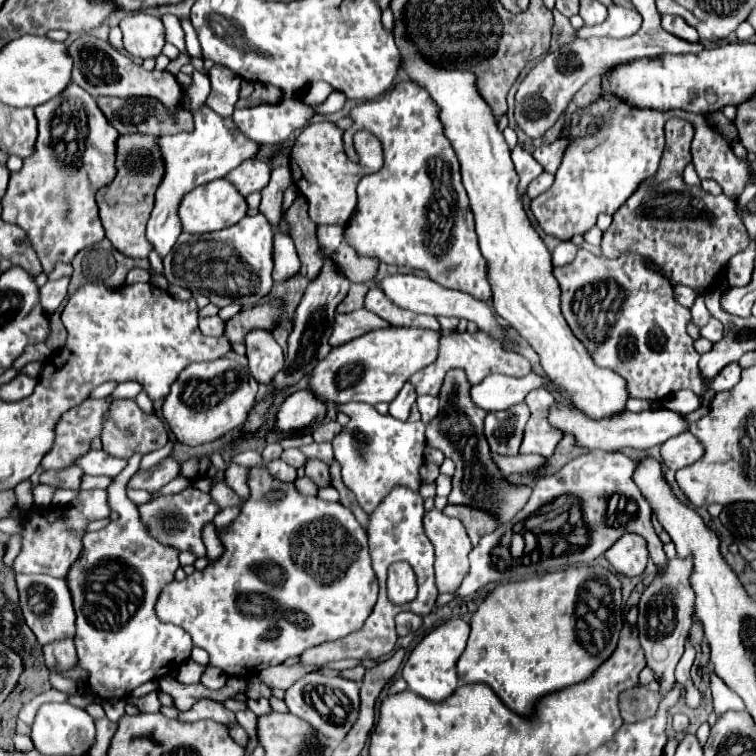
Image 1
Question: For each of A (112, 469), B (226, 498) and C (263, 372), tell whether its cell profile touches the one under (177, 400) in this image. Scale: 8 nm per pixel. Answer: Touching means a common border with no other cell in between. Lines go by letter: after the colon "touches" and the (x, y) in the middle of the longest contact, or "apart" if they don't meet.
A: apart
B: apart
C: touches (249, 370)

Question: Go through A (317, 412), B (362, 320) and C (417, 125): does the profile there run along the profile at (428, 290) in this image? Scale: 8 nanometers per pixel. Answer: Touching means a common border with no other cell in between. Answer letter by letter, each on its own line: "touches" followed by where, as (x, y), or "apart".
A: apart
B: apart
C: touches (450, 288)

